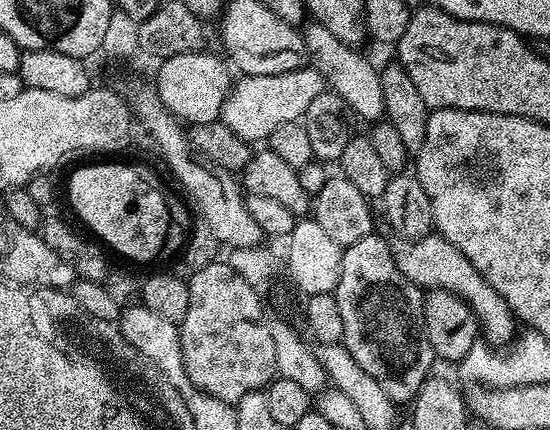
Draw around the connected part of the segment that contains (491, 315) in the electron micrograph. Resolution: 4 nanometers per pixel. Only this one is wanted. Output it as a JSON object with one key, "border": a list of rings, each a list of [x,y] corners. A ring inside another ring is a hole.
{"border":[[[431,233],[420,239],[399,242],[394,260],[400,273],[404,273],[404,277],[408,277],[408,281],[412,281],[418,288],[427,292],[450,291],[465,301],[478,318],[480,333],[485,342],[491,345],[506,345],[515,338],[516,320],[504,297],[500,297],[500,293],[496,293],[496,289],[492,289],[492,285],[484,281],[482,274],[444,236]]]}

